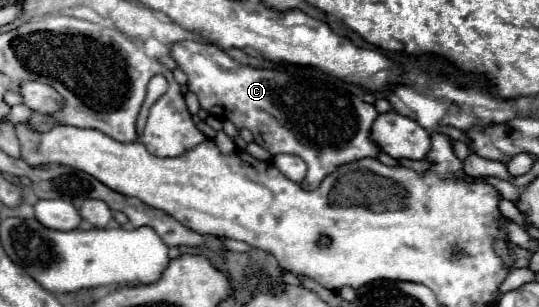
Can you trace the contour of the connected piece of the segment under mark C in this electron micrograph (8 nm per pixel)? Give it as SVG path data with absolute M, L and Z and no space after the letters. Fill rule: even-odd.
M176 41L170 45L170 57L176 61L178 69L182 69L188 77L188 89L198 97L200 107L218 119L232 121L238 129L250 129L254 141L264 147L272 157L280 153L298 155L306 165L308 173L304 177L302 187L312 191L320 185L320 181L336 171L336 167L358 161L362 157L378 157L380 147L372 143L372 123L376 121L376 107L352 95L346 89L324 83L320 79L296 77L280 69L256 69L250 65L242 65L232 59L224 49L206 45L200 41Z

